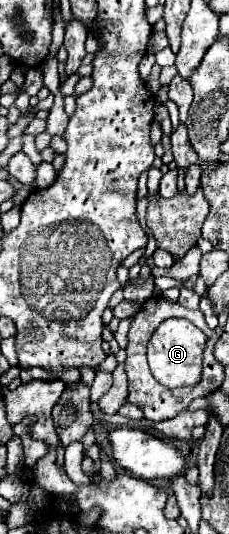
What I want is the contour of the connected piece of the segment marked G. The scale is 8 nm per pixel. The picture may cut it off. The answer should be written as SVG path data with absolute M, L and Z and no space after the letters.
M170 318L162 322L148 342L148 364L152 374L164 386L194 386L202 374L202 352L206 348L206 334L190 320Z

